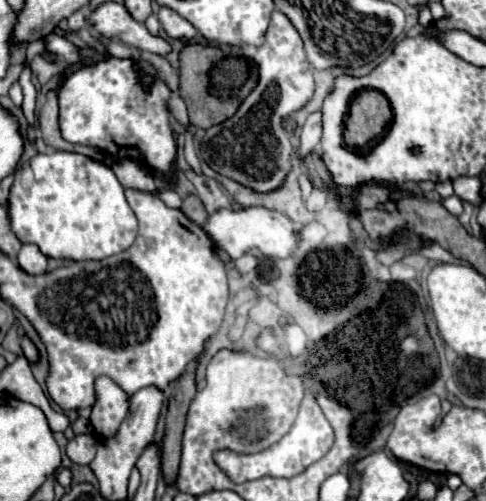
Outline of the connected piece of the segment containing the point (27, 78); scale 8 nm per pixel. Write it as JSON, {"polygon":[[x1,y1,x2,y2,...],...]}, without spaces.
{"polygon":[[28,65,22,71,18,82,22,88,23,93,22,110,24,116,27,119,28,123,31,126,34,126,35,123,34,110,36,104,37,91,31,81,31,78,32,78,31,67,30,65]]}

